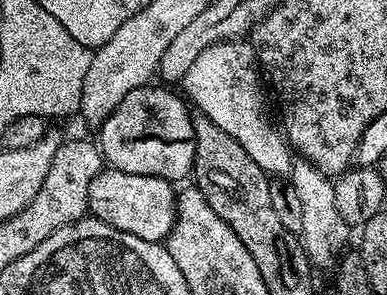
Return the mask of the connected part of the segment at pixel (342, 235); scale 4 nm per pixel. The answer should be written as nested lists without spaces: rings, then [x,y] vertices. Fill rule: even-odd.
[[[298,157],[290,170],[288,181],[296,189],[304,212],[304,229],[300,238],[306,256],[319,272],[326,271],[329,267],[331,270],[347,250],[346,242],[349,241],[352,231],[351,224],[346,223],[344,217],[340,217],[340,209],[336,209],[335,180],[316,169],[316,165],[312,165],[307,159]]]

